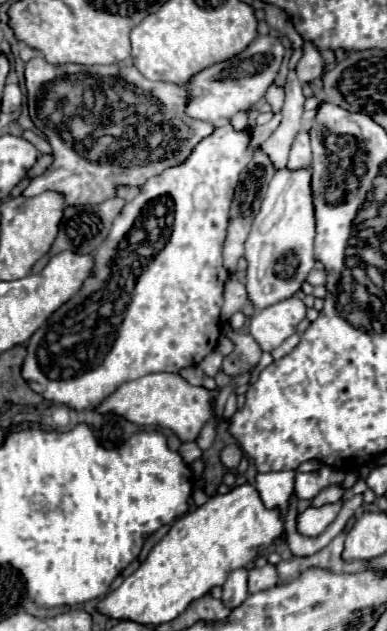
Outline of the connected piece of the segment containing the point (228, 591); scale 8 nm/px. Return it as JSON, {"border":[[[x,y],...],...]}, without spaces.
{"border":[[[245,569],[231,571],[229,577],[227,577],[227,581],[225,581],[225,585],[223,585],[223,597],[221,597],[221,601],[229,609],[235,609],[247,597],[249,597],[249,591],[247,591],[247,571]]]}

